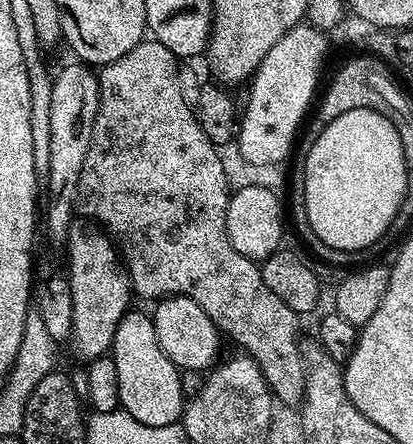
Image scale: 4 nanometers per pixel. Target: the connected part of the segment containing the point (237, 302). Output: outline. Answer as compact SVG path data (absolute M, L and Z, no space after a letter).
M143 40L135 48L131 48L131 52L127 52L127 56L119 56L119 60L100 67L97 74L98 112L94 120L94 130L91 132L90 148L87 149L86 160L83 161L79 177L76 213L82 219L92 220L113 239L113 244L119 251L119 257L129 272L129 284L136 297L138 294L141 298L160 300L169 298L172 294L182 294L195 300L195 304L199 304L199 308L203 308L203 312L207 312L207 316L211 316L211 320L217 325L222 335L228 341L230 338L231 341L242 346L240 349L254 359L262 376L265 377L272 397L283 405L300 407L301 399L305 396L305 356L303 346L297 343L301 338L301 326L297 323L300 322L299 316L291 308L287 308L287 304L283 304L283 300L279 300L279 296L275 296L275 292L271 292L271 288L267 288L267 284L263 284L260 265L247 256L235 252L235 248L231 248L231 240L227 236L227 204L231 193L229 178L225 175L225 166L221 163L220 156L217 155L220 154L218 147L214 146L211 140L207 140L194 107L188 106L183 100L178 69L179 60L156 40Z

